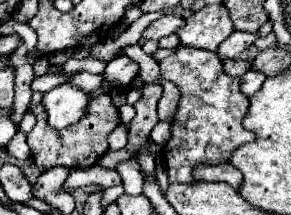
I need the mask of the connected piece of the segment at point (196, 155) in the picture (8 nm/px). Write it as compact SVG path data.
M178 47L174 55L160 61L160 69L162 77L172 81L182 93L172 121L172 137L162 149L166 173L170 183L194 185L194 167L228 163L238 147L254 141L256 135L242 127L242 119L248 111L248 97L240 93L240 79L228 77L220 57L212 51Z

